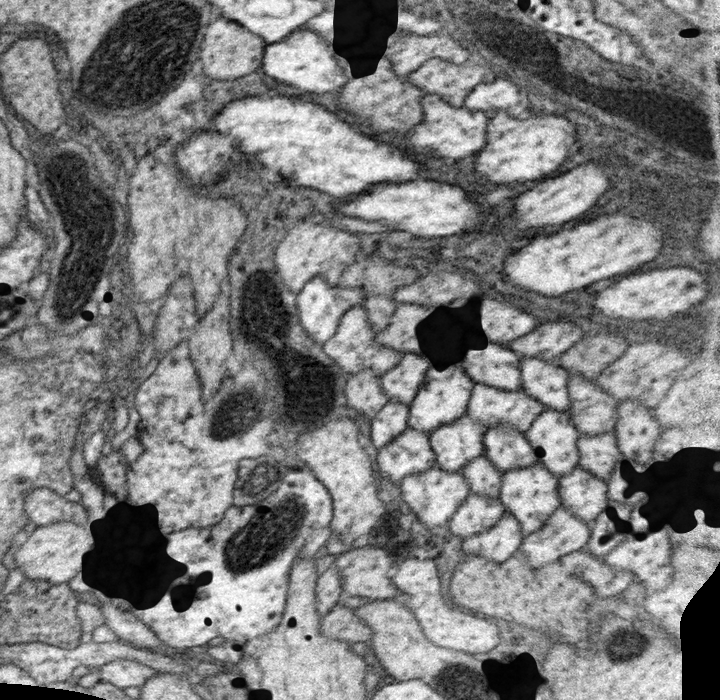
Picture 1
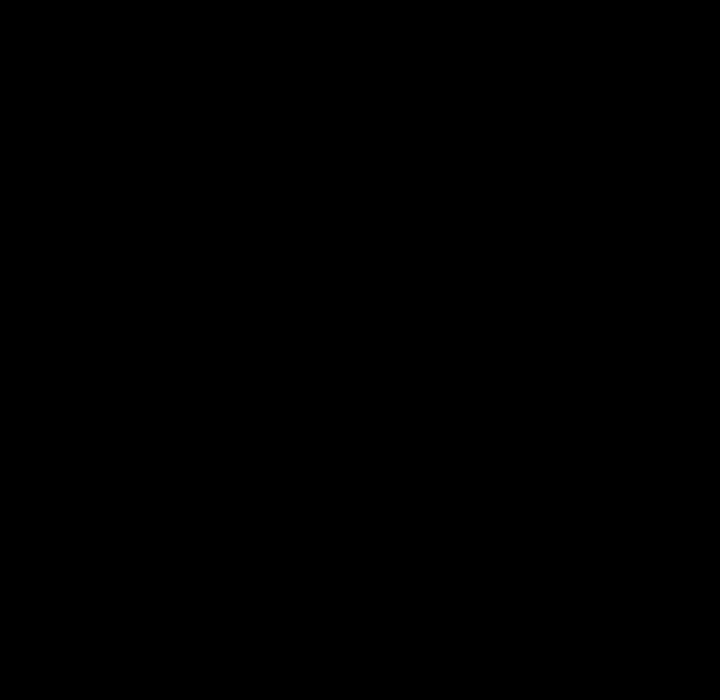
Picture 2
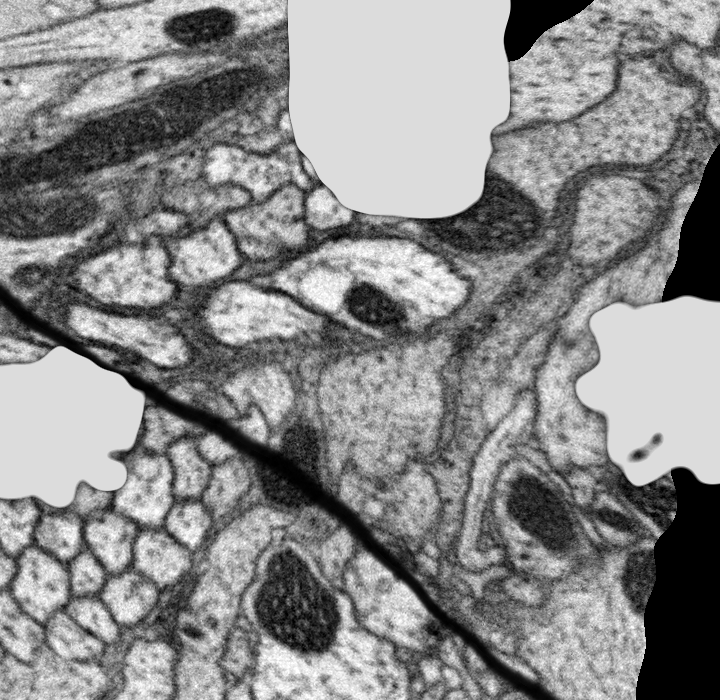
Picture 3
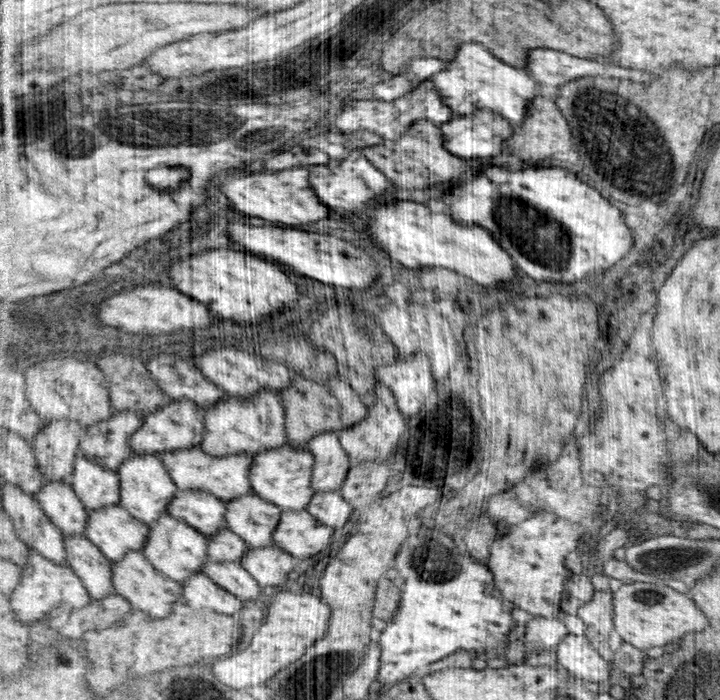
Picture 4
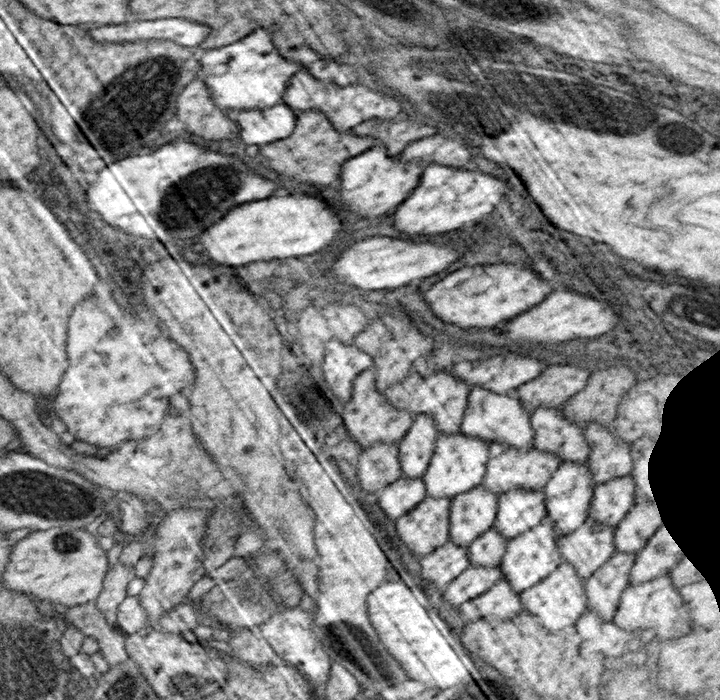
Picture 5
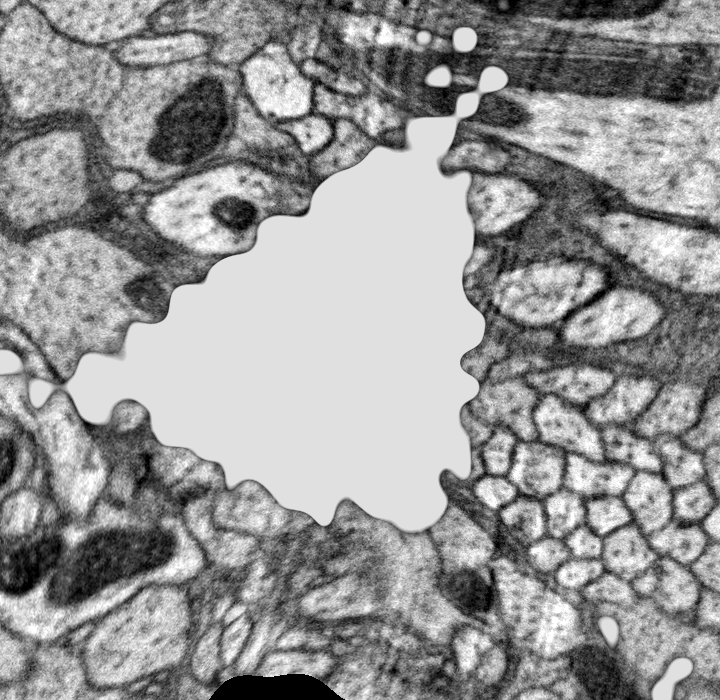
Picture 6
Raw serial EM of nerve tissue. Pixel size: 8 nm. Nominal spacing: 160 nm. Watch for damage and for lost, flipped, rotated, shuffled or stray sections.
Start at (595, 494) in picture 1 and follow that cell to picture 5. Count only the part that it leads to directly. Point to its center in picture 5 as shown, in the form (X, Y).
(593, 544)

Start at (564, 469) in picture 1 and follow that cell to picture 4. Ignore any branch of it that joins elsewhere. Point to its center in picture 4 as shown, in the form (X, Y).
(145, 489)

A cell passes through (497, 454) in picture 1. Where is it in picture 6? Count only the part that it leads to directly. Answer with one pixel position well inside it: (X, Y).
(607, 513)

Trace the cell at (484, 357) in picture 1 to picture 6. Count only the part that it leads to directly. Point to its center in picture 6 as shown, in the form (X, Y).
(562, 426)

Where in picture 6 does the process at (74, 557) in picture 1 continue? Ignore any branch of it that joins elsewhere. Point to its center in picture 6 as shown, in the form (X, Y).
(146, 637)

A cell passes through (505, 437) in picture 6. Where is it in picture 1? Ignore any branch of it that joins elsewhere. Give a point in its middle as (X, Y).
(402, 383)

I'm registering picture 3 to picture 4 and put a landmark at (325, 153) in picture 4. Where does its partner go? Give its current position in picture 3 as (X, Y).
(201, 229)

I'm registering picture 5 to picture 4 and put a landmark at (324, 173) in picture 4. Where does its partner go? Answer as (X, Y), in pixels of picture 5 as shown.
(424, 157)

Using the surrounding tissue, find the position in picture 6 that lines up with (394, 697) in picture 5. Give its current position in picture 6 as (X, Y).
(538, 657)

